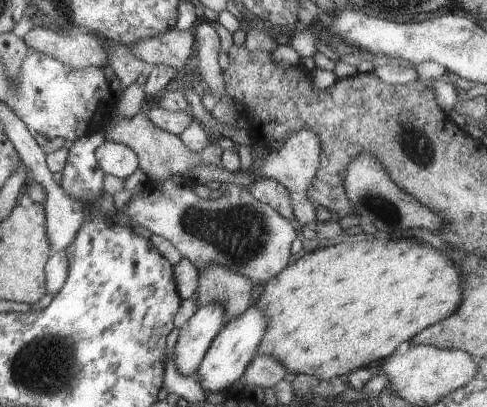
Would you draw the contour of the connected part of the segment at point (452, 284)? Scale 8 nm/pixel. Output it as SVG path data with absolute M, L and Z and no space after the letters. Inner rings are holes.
M386 235L380 237L370 237L355 243L339 243L325 247L321 250L315 250L304 255L294 263L290 263L280 274L271 278L260 297L254 302L255 307L263 311L267 318L265 333L263 334L260 346L258 346L258 355L271 355L276 361L281 362L288 373L306 374L308 376L322 379L323 381L332 380L334 377L342 377L358 370L358 368L370 367L370 364L376 360L385 359L388 355L394 353L396 347L406 340L410 340L421 330L448 318L458 307L461 301L463 290L462 282L466 282L466 277L459 270L457 262L450 261L442 255L440 250L432 248L426 243L416 242L415 239L397 239L398 242L392 242L392 238Z

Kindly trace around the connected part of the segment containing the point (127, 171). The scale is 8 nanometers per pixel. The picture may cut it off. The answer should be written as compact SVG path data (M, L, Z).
M104 141L95 152L100 168L106 174L112 174L125 180L139 168L138 155L129 146L122 143Z

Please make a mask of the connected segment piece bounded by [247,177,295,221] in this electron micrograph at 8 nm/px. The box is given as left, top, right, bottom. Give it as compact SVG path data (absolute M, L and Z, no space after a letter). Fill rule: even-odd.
M260 177L251 182L247 188L254 198L261 203L269 204L277 213L280 213L286 220L295 218L291 203L291 192L277 180Z

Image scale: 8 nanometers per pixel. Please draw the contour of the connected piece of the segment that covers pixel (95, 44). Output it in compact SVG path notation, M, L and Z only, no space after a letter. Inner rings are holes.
M48 24L45 27L32 28L23 39L28 46L58 58L75 69L83 69L92 65L103 68L109 64L104 41L94 33L60 32Z

